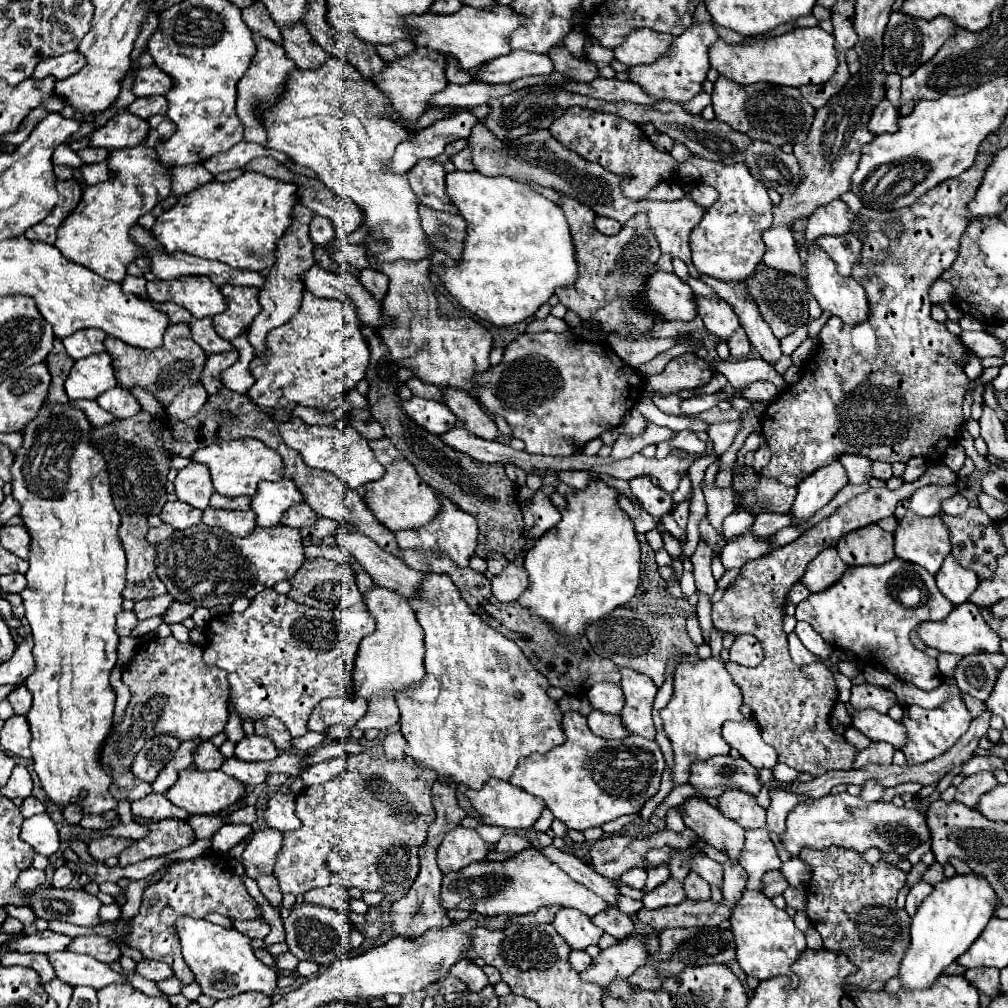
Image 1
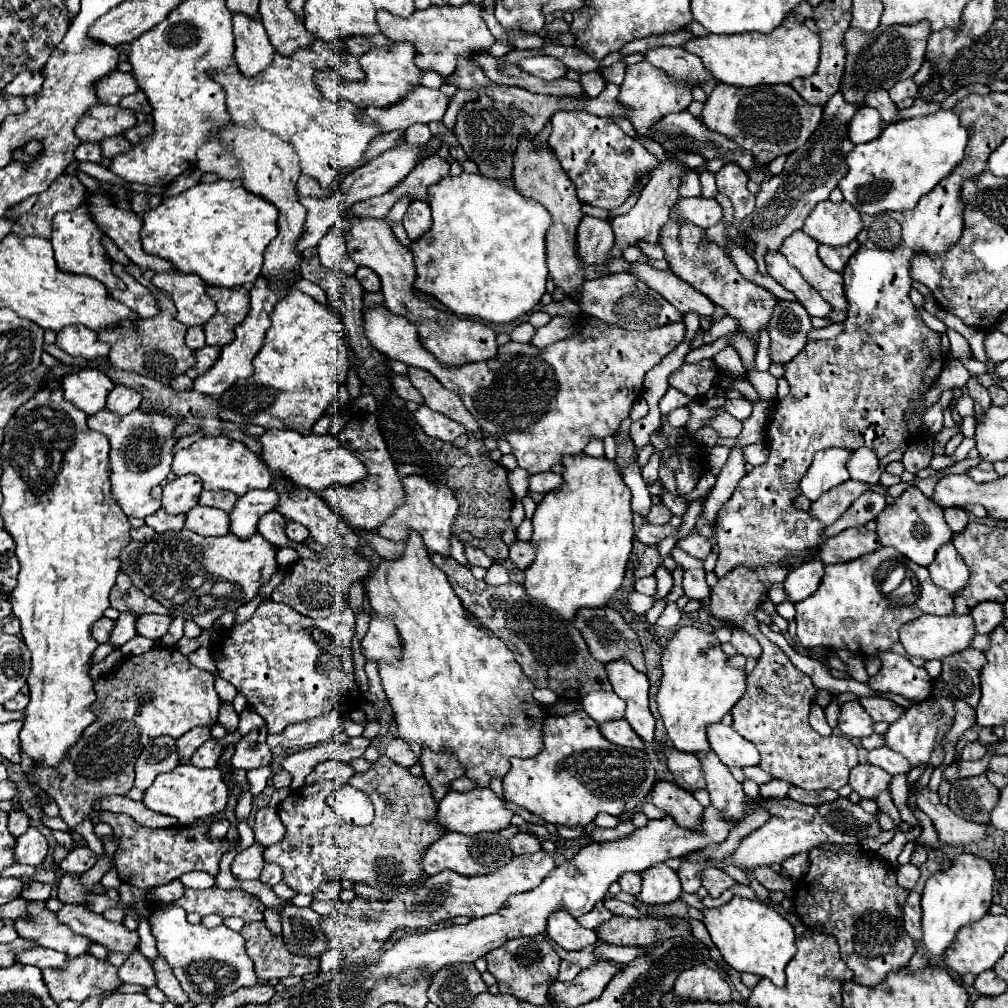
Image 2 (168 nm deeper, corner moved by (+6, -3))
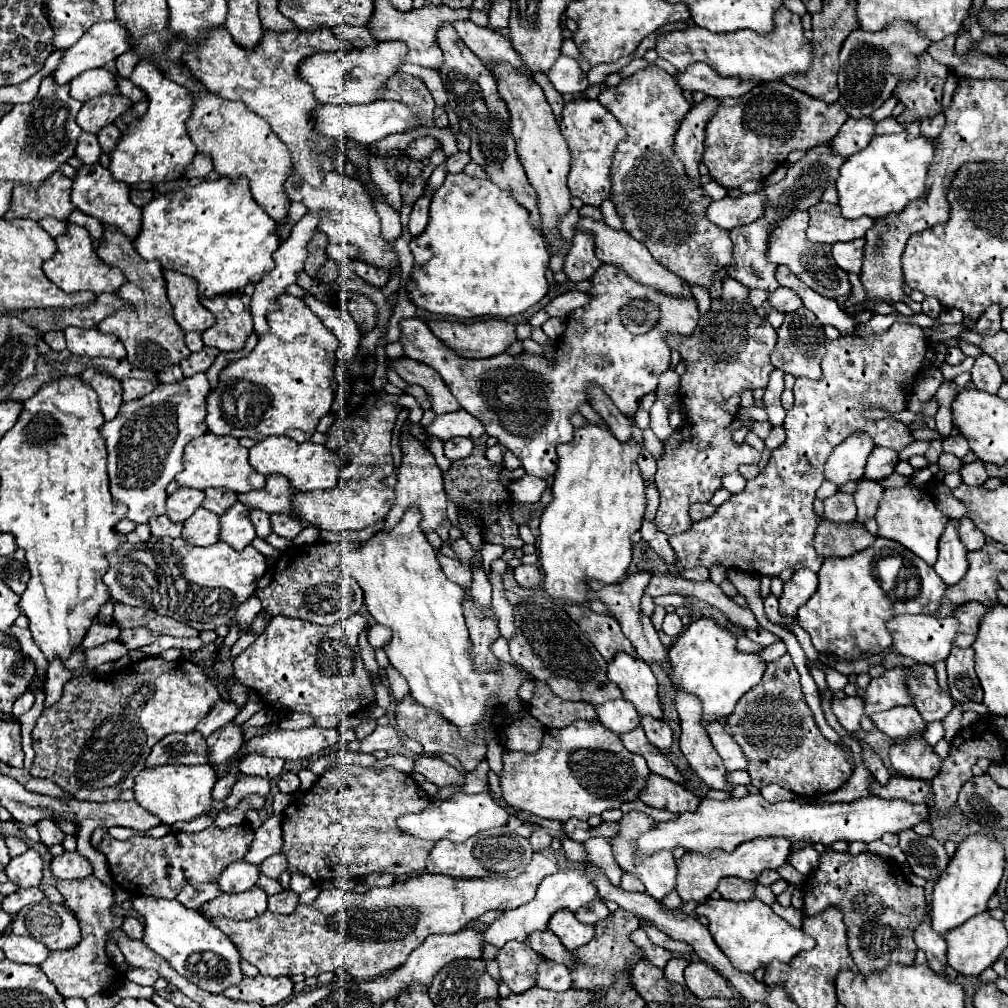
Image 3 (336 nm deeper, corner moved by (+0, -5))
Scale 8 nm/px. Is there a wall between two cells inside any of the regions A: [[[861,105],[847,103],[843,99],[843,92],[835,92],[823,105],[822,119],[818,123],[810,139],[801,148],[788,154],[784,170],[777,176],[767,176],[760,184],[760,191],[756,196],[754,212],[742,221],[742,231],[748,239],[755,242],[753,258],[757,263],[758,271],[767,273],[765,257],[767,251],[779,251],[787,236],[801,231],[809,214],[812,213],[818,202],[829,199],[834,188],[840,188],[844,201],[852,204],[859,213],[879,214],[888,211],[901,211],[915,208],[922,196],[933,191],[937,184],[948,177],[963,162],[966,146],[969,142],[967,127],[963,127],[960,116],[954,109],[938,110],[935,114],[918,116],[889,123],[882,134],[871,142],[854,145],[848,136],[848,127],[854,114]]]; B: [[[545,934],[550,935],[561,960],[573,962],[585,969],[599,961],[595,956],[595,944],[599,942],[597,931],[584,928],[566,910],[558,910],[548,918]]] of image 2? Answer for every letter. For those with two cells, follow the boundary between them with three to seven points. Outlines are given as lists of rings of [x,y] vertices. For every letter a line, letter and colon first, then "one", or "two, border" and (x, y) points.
A: two, border (855, 145), (845, 156), (846, 173), (838, 181), (837, 186)
B: two, border (553, 942), (555, 941), (561, 947), (569, 950), (593, 946)

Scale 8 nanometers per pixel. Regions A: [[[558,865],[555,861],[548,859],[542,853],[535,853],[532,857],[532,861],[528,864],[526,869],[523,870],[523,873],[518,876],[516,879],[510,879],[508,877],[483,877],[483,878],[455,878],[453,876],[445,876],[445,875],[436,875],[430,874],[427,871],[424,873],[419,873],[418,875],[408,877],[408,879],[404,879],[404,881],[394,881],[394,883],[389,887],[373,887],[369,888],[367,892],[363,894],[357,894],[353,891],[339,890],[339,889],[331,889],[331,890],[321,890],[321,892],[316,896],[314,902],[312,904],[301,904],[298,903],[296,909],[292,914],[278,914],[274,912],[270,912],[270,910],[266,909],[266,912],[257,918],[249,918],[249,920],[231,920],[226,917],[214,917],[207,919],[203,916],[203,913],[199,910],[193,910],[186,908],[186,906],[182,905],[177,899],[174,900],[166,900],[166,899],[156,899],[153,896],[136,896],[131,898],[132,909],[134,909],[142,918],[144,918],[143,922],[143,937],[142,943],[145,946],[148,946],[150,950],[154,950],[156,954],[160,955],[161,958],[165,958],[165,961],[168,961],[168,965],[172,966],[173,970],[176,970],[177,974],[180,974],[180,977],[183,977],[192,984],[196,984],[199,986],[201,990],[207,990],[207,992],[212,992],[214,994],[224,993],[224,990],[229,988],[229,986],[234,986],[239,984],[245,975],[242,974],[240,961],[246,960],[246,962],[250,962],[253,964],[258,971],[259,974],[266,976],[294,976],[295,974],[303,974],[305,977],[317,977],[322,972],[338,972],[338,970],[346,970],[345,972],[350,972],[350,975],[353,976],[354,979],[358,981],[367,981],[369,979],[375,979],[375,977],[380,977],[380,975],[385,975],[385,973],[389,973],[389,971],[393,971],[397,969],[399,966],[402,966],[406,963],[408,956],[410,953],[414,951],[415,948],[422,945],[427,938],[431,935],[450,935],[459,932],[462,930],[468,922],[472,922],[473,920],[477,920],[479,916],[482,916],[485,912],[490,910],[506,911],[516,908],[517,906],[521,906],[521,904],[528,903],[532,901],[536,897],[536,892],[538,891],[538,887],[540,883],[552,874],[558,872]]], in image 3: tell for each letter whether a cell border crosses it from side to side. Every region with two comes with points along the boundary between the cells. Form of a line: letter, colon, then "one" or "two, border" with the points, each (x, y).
A: two, border (211, 920), (236, 948), (241, 959)

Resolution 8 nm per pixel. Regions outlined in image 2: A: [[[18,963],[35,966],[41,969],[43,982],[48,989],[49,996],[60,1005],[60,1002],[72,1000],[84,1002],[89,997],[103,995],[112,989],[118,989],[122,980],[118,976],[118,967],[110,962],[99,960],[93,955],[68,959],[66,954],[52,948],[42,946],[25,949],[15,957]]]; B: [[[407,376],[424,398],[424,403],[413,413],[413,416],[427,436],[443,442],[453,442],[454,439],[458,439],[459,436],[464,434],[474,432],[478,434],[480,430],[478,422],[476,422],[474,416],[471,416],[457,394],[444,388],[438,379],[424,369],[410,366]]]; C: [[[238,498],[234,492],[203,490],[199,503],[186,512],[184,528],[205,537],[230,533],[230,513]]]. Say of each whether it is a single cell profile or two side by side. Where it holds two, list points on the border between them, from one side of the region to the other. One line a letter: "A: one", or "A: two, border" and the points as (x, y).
A: two, border (68, 959), (64, 967), (46, 967), (41, 969)
B: two, border (422, 403), (447, 415), (459, 423), (468, 433)
C: two, border (199, 503), (210, 505), (229, 513)

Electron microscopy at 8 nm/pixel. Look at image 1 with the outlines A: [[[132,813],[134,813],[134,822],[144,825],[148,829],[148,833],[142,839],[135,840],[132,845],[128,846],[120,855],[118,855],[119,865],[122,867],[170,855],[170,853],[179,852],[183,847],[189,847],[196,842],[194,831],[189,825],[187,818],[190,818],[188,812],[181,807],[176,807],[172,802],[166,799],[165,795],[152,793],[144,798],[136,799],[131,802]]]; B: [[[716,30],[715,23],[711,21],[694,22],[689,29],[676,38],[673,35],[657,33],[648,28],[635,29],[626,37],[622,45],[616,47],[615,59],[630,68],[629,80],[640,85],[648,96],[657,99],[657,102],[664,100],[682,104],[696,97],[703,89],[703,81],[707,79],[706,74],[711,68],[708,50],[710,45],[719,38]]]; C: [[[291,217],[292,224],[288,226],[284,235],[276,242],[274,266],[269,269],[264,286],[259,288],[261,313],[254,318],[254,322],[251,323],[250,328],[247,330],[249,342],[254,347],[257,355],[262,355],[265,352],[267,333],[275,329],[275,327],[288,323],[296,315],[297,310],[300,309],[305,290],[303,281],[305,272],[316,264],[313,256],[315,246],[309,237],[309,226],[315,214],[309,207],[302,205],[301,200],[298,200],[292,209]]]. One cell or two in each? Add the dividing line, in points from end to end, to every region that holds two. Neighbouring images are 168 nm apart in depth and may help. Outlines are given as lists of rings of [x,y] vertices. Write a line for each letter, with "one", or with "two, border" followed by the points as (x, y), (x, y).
A: two, border (134, 815), (141, 815), (150, 819), (172, 818), (186, 820)
B: two, border (674, 38), (664, 56), (650, 63), (635, 64), (629, 67)
C: one

